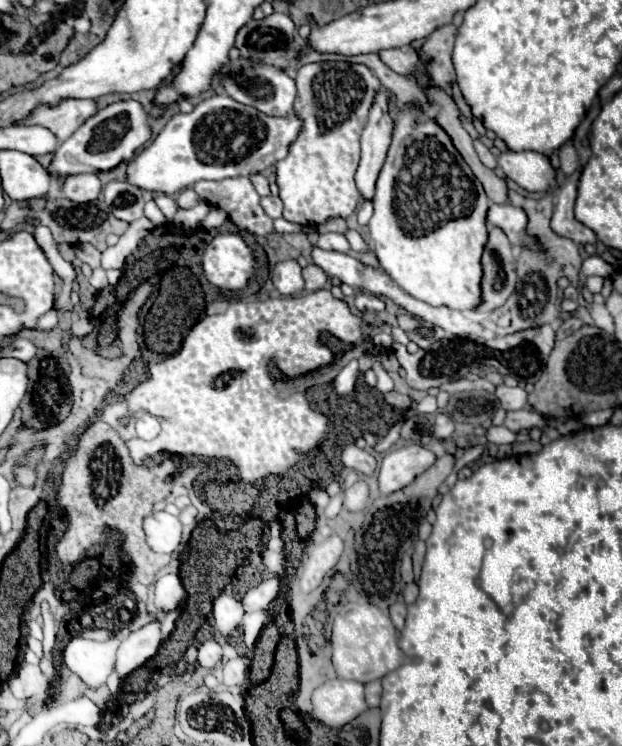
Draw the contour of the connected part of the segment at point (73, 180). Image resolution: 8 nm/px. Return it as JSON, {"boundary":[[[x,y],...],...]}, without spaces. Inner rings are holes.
{"boundary":[[[95,174],[69,176],[69,178],[65,178],[61,192],[67,200],[77,202],[77,204],[85,204],[85,202],[93,202],[99,198],[101,182]]]}

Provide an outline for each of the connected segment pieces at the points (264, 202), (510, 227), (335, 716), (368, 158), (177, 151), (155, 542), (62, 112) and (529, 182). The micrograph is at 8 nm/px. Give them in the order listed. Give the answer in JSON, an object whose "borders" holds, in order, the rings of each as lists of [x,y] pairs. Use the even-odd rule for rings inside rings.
{"borders":[[[[263,196],[263,198],[261,198],[261,206],[263,206],[263,210],[265,210],[271,218],[281,218],[283,204],[281,204],[281,198],[279,198],[279,196]]],[[[491,204],[487,214],[489,224],[501,228],[513,246],[539,248],[535,244],[535,238],[525,234],[525,210],[515,208],[511,204]]],[[[333,678],[313,692],[313,718],[331,728],[341,728],[367,710],[363,684]]],[[[379,92],[369,112],[369,122],[361,136],[361,160],[355,172],[355,186],[365,200],[373,200],[377,172],[385,162],[389,140],[393,132],[393,120],[387,112],[387,98]]],[[[211,96],[195,106],[191,114],[175,114],[151,144],[129,160],[127,182],[139,190],[171,196],[199,180],[251,176],[285,158],[299,128],[301,120],[295,114],[285,118],[265,116],[229,96]]],[[[153,512],[145,518],[143,526],[147,542],[151,542],[151,548],[155,552],[173,552],[179,546],[181,540],[181,522],[177,516],[171,516],[167,512]]],[[[65,100],[57,108],[37,108],[19,124],[45,124],[45,128],[49,128],[59,142],[63,142],[97,110],[95,100]]],[[[505,152],[499,156],[501,170],[527,192],[549,192],[553,188],[555,168],[549,156],[539,152]]]]}

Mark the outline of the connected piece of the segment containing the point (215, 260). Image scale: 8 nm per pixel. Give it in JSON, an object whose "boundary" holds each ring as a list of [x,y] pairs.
{"boundary":[[[217,234],[203,256],[207,280],[221,290],[241,290],[253,276],[253,252],[237,234]]]}

